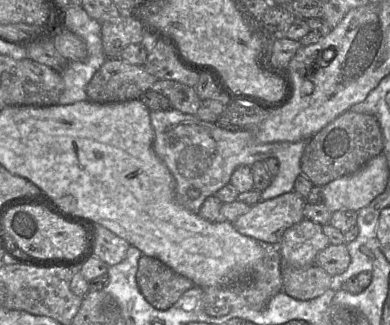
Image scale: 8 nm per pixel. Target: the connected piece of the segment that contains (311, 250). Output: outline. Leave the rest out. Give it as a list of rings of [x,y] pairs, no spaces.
[[[303,219],[284,232],[277,248],[283,264],[307,268],[314,265],[317,255],[329,245],[322,226]]]

